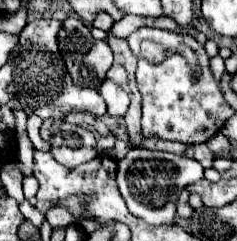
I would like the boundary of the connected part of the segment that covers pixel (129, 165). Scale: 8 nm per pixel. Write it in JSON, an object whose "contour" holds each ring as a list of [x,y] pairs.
{"contour":[[[130,149],[128,155],[118,161],[118,189],[132,215],[144,219],[150,225],[170,225],[176,223],[176,199],[178,193],[198,179],[204,177],[204,169],[196,159],[186,159],[166,151],[150,149]]]}

